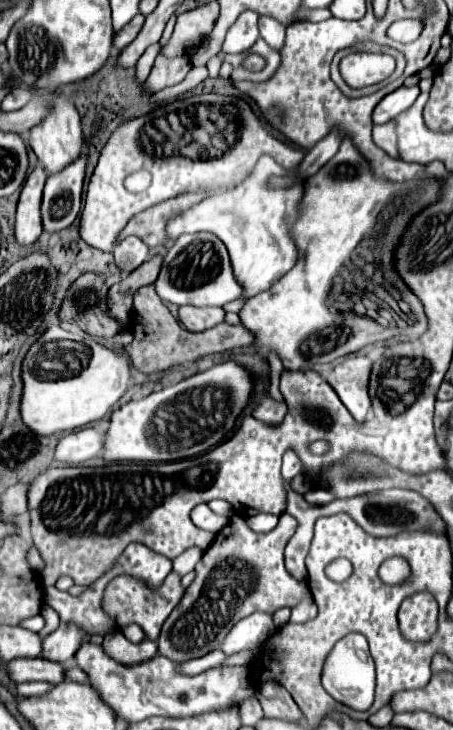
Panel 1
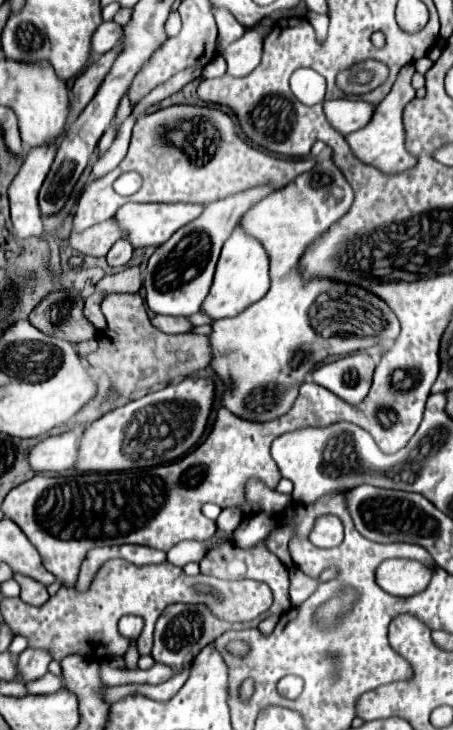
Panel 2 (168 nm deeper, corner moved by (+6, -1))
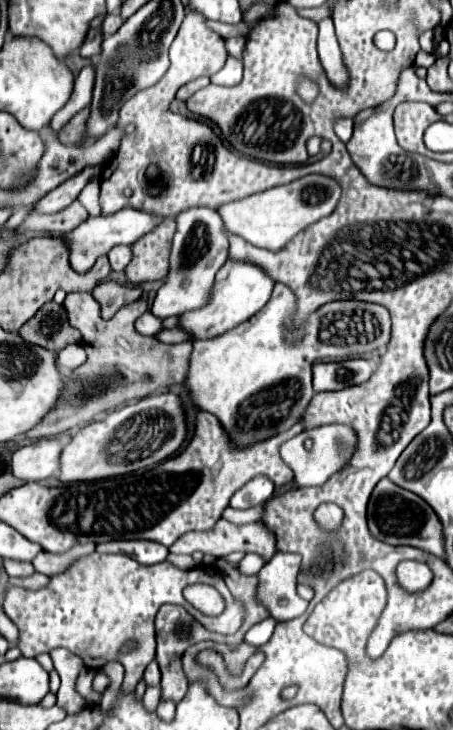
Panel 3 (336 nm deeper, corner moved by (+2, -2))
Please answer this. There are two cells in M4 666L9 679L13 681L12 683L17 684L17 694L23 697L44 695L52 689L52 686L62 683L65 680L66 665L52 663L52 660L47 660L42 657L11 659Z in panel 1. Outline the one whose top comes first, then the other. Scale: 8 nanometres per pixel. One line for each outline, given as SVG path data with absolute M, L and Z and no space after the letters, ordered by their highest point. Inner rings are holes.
M42 657L16 658L4 664L5 670L12 683L46 682L52 686L64 682L66 665L52 663Z
M24 682L16 685L17 694L23 697L33 697L36 695L44 695L52 689L51 683L46 682Z

